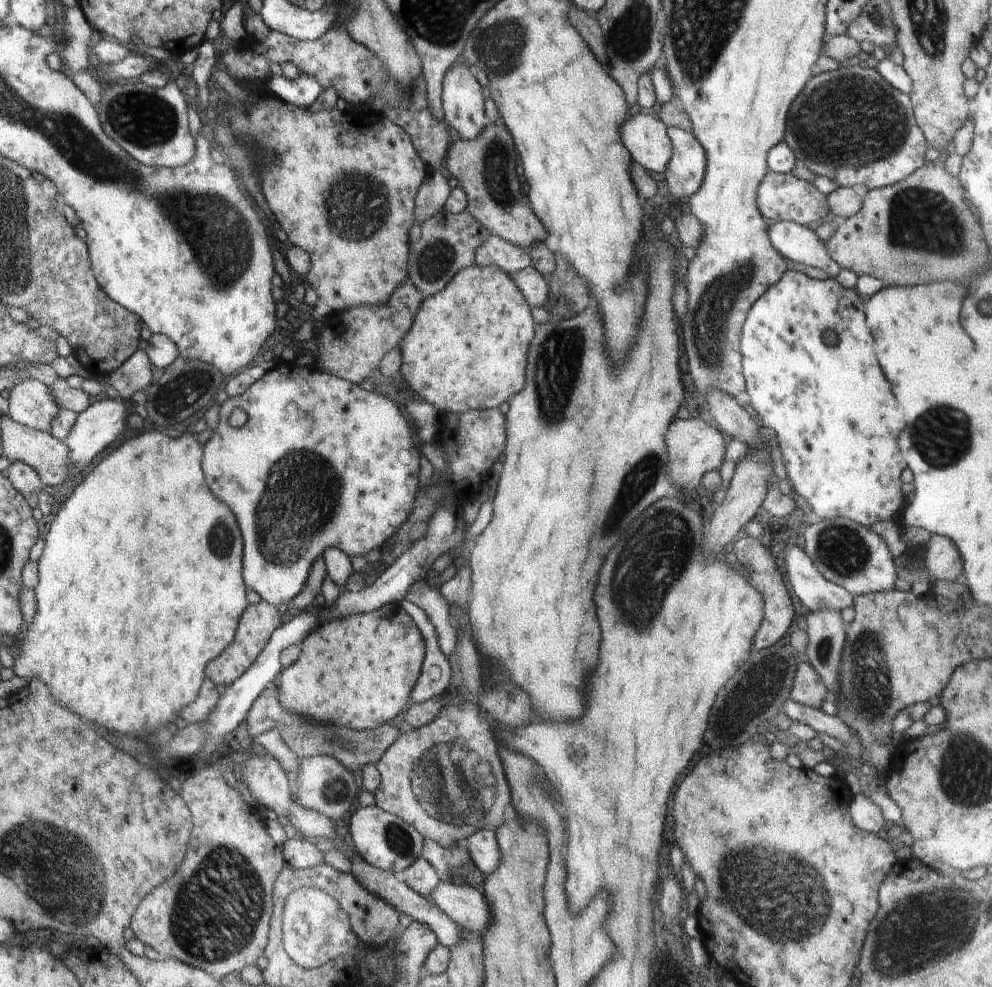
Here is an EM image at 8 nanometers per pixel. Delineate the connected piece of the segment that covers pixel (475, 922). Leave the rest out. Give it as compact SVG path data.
M441 881L430 894L434 904L456 924L480 935L490 924L490 908L486 897L472 886Z

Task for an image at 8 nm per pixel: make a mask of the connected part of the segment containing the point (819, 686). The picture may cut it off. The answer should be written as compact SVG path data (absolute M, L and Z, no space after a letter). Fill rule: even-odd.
M808 662L798 664L790 696L794 702L814 709L820 709L829 698L826 685Z

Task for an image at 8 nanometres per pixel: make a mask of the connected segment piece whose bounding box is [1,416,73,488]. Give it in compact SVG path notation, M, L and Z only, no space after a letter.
M9 416L2 417L2 430L5 431L5 453L3 456L11 461L22 461L41 476L44 486L58 486L67 480L71 461L70 448L61 439L54 438L54 435L46 431L34 430L24 426L22 423L14 422Z

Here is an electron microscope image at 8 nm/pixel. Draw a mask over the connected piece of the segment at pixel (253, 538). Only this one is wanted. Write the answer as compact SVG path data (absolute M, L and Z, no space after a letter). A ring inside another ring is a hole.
M282 364L264 373L240 396L228 397L222 404L220 410L220 424L212 432L212 438L204 446L202 456L202 468L206 482L210 490L222 500L228 502L234 516L238 518L238 526L242 530L244 538L244 582L251 590L260 595L262 600L272 606L289 603L304 588L310 568L314 560L321 556L324 550L340 547L342 552L349 558L352 556L365 556L374 548L381 548L404 524L412 514L416 492L420 488L418 474L420 474L420 452L416 449L410 426L406 419L402 420L402 413L390 398L378 395L373 391L366 392L356 383L350 384L338 376L332 376L328 372L318 372L314 368L302 368L296 364ZM232 408L244 408L248 412L248 422L242 428L232 428L228 423L228 417Z

